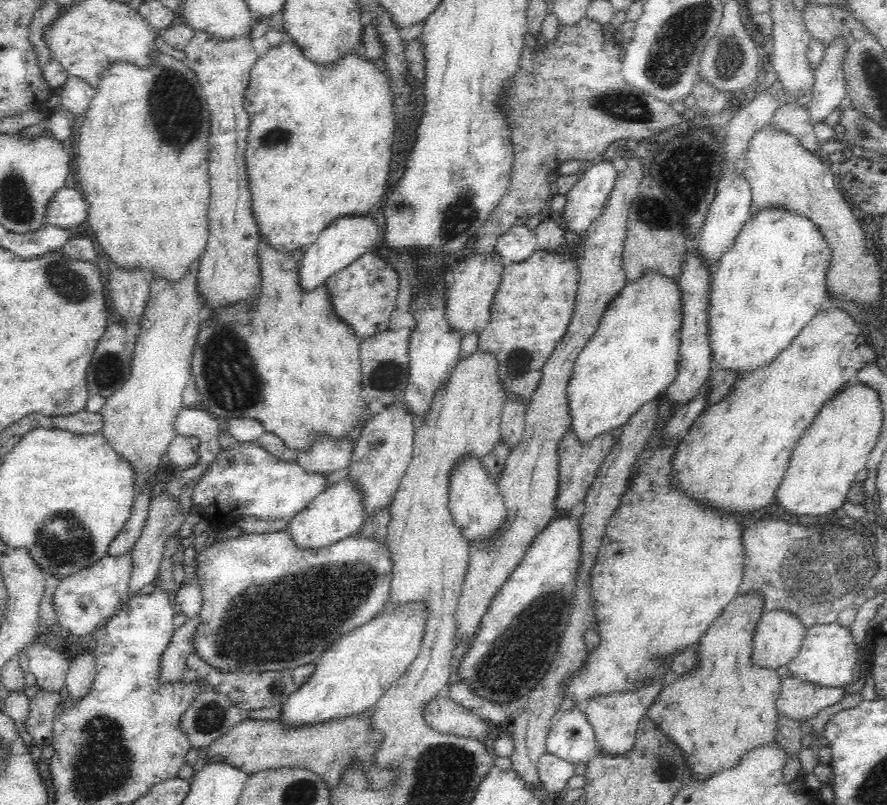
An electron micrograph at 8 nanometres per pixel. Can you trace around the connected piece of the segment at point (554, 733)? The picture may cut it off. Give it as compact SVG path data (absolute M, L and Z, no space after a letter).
M570 699L554 717L546 736L547 752L572 764L586 764L598 750L592 725L585 712Z

